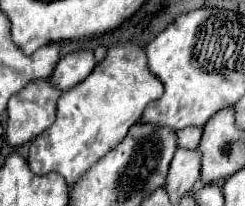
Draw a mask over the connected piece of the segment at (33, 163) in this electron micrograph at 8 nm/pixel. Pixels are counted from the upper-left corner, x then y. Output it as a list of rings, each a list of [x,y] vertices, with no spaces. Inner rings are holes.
[[[113,44],[81,84],[63,92],[57,102],[57,120],[31,142],[29,168],[35,174],[57,172],[69,186],[75,186],[91,164],[99,162],[121,142],[127,130],[141,118],[145,106],[159,94],[163,94],[163,84],[147,70],[145,44]]]

